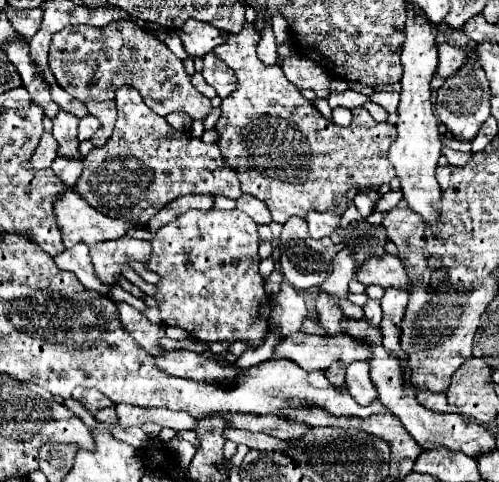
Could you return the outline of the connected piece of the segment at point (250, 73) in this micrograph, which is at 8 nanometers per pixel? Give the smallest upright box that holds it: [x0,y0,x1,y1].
[212,25,396,223]

